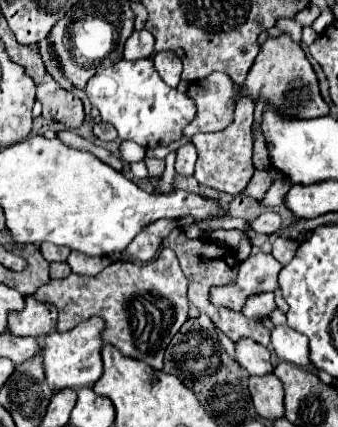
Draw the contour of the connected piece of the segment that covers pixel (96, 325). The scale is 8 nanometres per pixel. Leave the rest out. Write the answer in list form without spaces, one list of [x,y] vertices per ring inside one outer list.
[[[93,317],[89,321],[79,323],[75,329],[67,333],[53,331],[45,337],[43,343],[43,369],[45,369],[45,379],[47,385],[53,391],[63,391],[63,389],[81,389],[93,385],[101,373],[103,373],[103,363],[101,363],[101,339],[103,331],[103,321],[99,317]]]

